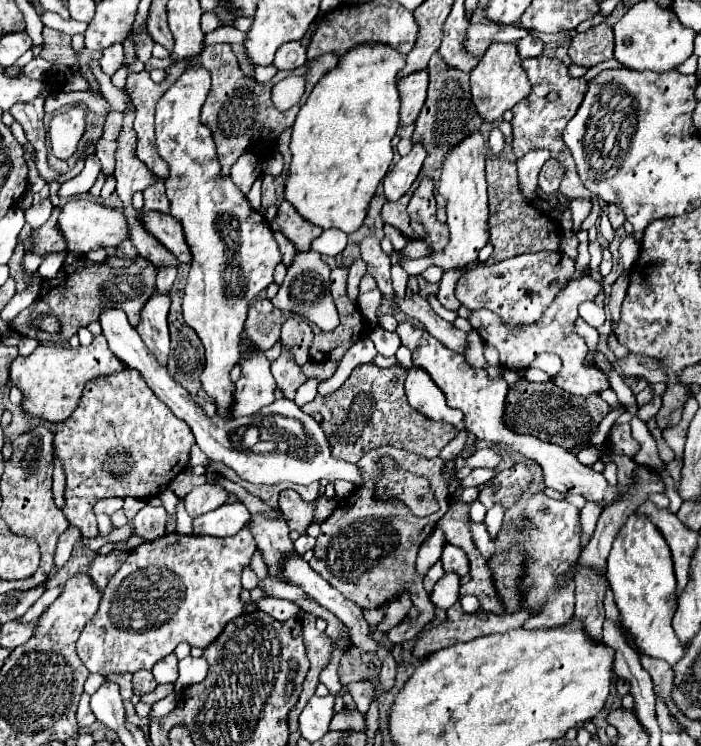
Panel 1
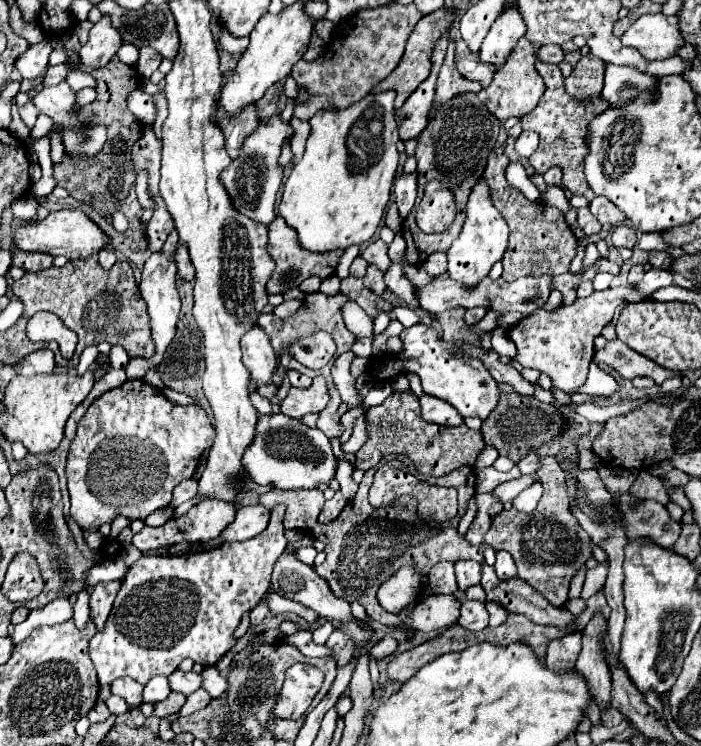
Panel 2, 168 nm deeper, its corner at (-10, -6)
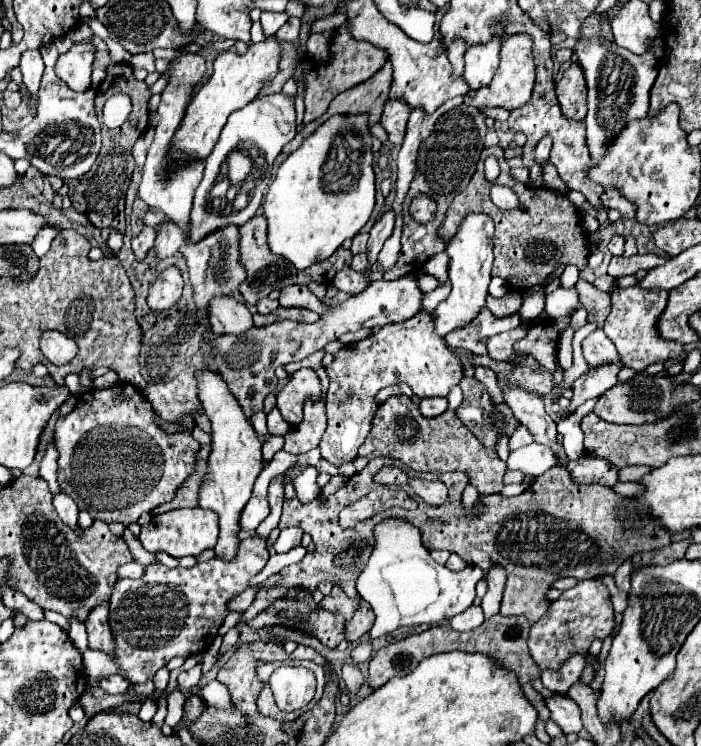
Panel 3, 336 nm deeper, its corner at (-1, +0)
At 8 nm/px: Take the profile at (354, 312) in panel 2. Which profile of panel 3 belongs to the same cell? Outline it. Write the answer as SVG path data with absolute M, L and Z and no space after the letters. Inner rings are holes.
M299 285L283 287L281 297L279 297L279 305L281 307L305 307L305 309L311 309L319 315L331 311L331 307L325 305L323 301L319 301L307 287L299 287Z

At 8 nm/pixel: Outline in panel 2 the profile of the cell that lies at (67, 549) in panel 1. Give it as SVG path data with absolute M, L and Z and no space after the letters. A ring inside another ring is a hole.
M56 599L54 603L50 603L48 607L40 607L34 609L30 613L30 617L16 625L16 631L10 635L12 643L18 645L20 641L24 641L28 637L28 633L40 625L58 625L58 623L66 623L72 617L72 603L68 599Z

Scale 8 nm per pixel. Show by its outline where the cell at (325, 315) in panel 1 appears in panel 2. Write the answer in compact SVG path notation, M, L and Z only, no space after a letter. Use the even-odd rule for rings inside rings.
M284 301L282 305L278 305L274 309L274 315L280 317L280 319L286 319L290 317L292 313L296 313L296 309L300 309L300 305L304 305L304 301Z

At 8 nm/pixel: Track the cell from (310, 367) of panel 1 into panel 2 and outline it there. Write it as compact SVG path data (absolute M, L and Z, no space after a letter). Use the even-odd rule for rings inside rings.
M351 351L342 354L336 359L331 375L341 399L350 409L363 406L363 399L359 397L355 384L356 379L350 373L350 365L355 358Z

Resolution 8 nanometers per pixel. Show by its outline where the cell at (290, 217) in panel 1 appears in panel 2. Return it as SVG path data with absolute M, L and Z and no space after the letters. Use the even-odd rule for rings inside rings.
M278 215L270 225L268 225L268 255L272 257L272 261L276 263L268 283L266 283L266 293L274 295L274 293L284 293L292 287L298 287L304 279L308 277L320 277L326 279L330 275L336 273L336 265L338 259L342 257L342 251L336 249L336 253L304 253L304 249L300 249L300 245L296 245L296 235L292 233L292 229L288 229L286 221Z

